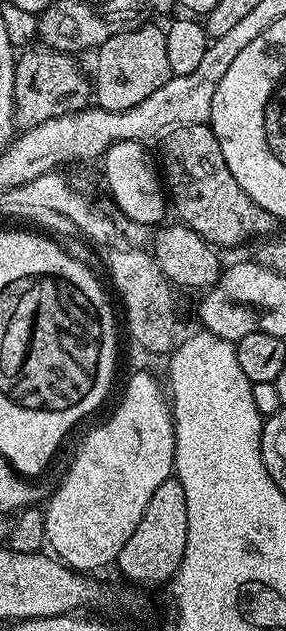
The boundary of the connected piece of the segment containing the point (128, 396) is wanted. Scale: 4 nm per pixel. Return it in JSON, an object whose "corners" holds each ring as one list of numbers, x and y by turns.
{"corners":[[146,372,136,373,126,384,118,409,103,424,94,424,76,450,78,453,70,469,63,474,62,481,57,481,54,492,44,504,46,544,66,567,94,574,97,568,106,568,109,564,111,567,117,561,124,542,132,538,132,530,140,523,153,492,160,487,160,482,171,479,174,472,174,418,163,385,161,388,157,378]]}

